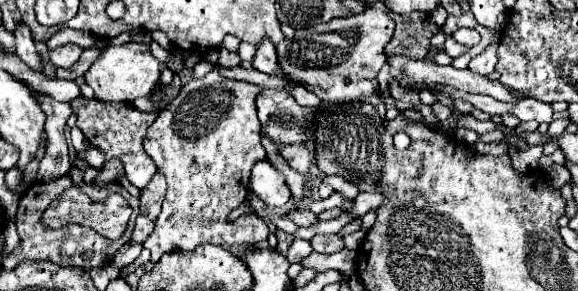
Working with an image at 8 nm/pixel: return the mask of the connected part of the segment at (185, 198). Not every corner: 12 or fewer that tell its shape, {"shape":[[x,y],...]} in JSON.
{"shape":[[193,79],[147,129],[169,185],[151,263],[267,241],[227,219],[265,159],[257,85]]}

